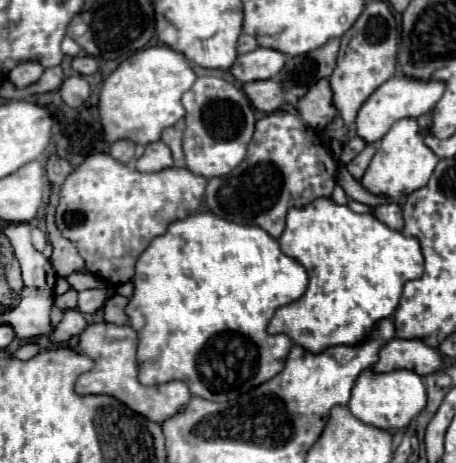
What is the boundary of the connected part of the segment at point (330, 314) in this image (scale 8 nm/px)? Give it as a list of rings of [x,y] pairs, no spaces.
[[[319,197],[305,207],[293,207],[287,213],[287,227],[279,237],[279,245],[283,253],[295,257],[307,269],[309,287],[297,301],[275,311],[267,331],[271,335],[285,333],[311,353],[321,353],[333,345],[361,343],[379,319],[395,313],[403,285],[409,279],[419,279],[423,275],[423,255],[415,237],[405,237],[403,233],[389,229],[373,213],[359,215],[347,205],[337,205],[331,197]]]

